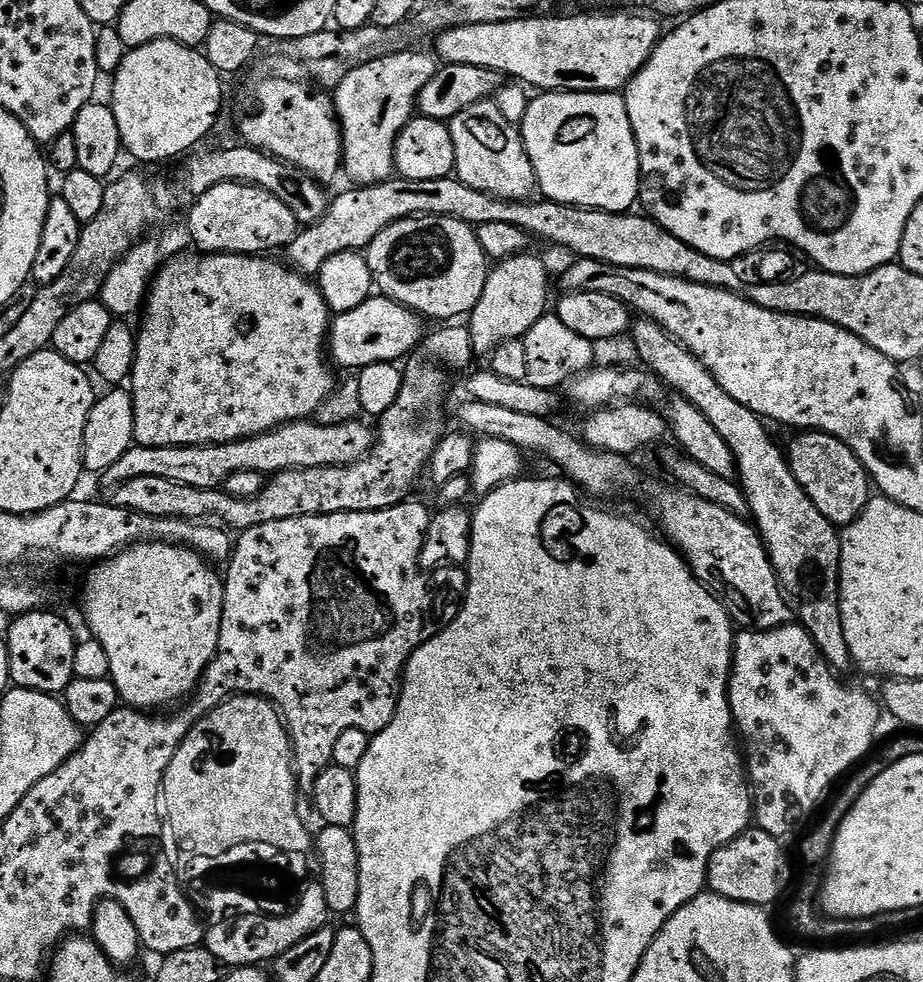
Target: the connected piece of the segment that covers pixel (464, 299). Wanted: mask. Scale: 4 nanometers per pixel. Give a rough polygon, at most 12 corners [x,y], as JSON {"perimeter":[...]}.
{"perimeter":[[394,222],[368,245],[375,287],[452,322],[482,298],[476,228]]}

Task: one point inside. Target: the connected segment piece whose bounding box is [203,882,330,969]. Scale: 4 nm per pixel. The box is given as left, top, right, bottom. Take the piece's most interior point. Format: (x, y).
(246, 941)

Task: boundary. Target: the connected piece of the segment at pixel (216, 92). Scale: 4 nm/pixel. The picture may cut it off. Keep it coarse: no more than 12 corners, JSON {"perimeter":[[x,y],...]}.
{"perimeter":[[130,48],[111,80],[121,145],[145,165],[207,138],[224,104],[207,55]]}

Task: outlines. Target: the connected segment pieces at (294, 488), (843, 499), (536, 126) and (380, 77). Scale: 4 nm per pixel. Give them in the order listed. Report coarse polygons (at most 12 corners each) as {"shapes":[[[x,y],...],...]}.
{"shapes":[[[409,359],[372,451],[278,472],[257,496],[130,478],[115,508],[236,534],[403,504],[442,439],[448,388]],[[804,430],[788,467],[830,523],[853,524],[870,477],[850,446]],[[545,92],[519,124],[539,191],[628,212],[640,155],[620,92]],[[409,50],[350,70],[334,89],[342,172],[380,184],[438,71]]]}

